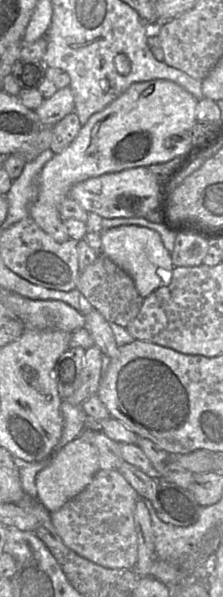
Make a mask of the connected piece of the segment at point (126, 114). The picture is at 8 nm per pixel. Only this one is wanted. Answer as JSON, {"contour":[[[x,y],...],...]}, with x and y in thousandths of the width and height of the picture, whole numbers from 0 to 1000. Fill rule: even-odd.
{"contour":[[[749,132],[596,139],[556,156],[462,184],[417,191],[327,235],[274,256],[247,258],[188,281],[170,295],[170,325],[130,348],[130,363],[256,405],[314,400],[283,365],[265,358],[274,337],[305,328],[318,313],[372,302],[475,290],[534,288],[601,280],[659,280],[812,263],[906,238],[865,241],[861,216],[879,206],[879,166],[834,149]]]}

